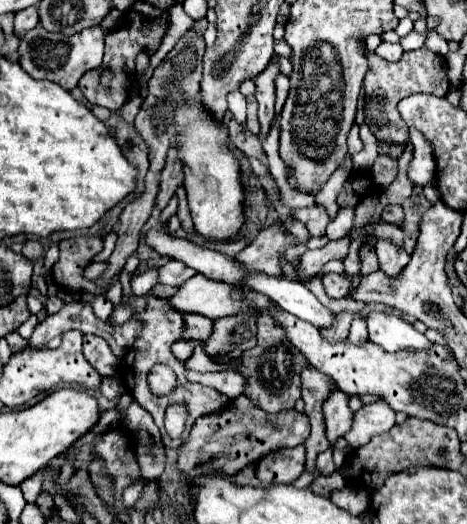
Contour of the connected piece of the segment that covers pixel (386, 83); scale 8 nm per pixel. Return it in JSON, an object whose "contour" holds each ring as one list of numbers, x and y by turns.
{"contour":[[426,48,404,52,398,62,386,62,378,58,376,54,366,54,370,70,364,78,364,92,366,92,366,104,364,104,364,116,366,124,372,130,372,134,382,142,400,142,404,148,410,142,408,130,404,120,398,114,396,104,410,94,426,92,436,96,446,96,448,92,448,80,446,80,446,62,442,56,436,56,434,52]]}

